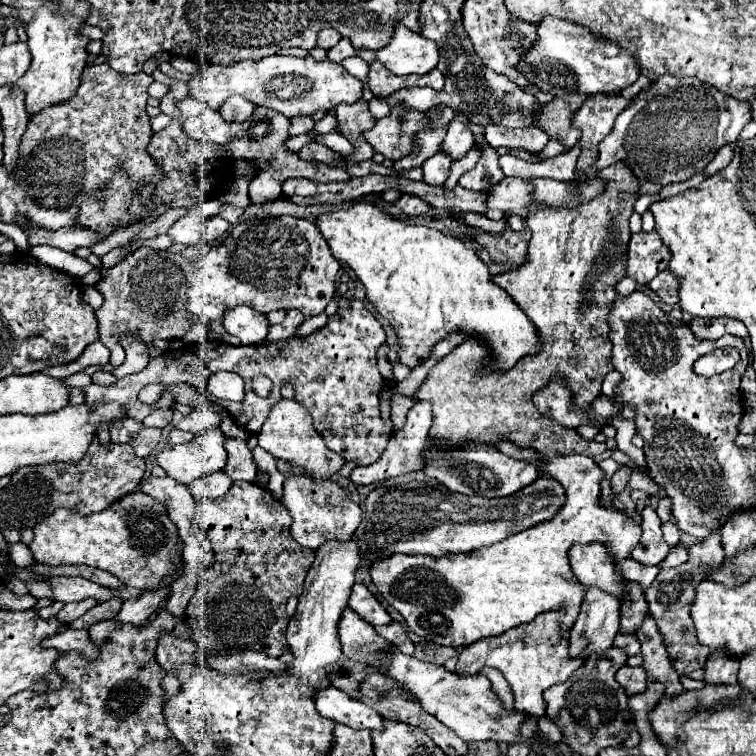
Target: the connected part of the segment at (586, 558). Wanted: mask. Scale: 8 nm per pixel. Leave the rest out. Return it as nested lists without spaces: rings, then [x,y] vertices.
[[[600,542],[574,544],[572,550],[568,550],[568,560],[572,572],[582,584],[596,586],[616,596],[624,594],[624,578],[616,574],[614,564]]]

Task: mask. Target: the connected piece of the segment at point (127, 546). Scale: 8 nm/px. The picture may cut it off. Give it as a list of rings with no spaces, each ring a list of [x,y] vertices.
[[[132,492],[124,496],[120,502],[114,502],[104,512],[88,514],[88,516],[80,516],[68,508],[58,508],[52,516],[44,518],[34,528],[34,540],[30,544],[30,550],[32,550],[34,560],[40,564],[48,564],[48,566],[86,564],[92,568],[106,570],[114,574],[118,580],[122,580],[126,586],[138,588],[142,592],[158,590],[164,578],[170,576],[178,568],[178,562],[182,560],[182,542],[180,542],[176,524],[168,518],[166,508],[144,492]]]

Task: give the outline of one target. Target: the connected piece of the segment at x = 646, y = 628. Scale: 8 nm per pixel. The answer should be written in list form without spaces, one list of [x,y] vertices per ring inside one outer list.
[[[646,616],[640,630],[636,632],[636,636],[642,644],[644,670],[646,670],[648,678],[658,678],[658,682],[662,682],[666,686],[666,694],[680,694],[682,692],[680,676],[672,670],[668,652],[662,644],[660,632],[656,630],[652,616]]]

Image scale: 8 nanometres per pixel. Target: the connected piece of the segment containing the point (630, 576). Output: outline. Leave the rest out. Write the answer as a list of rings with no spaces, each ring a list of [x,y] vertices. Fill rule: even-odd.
[[[624,558],[624,560],[620,560],[620,562],[618,562],[618,568],[622,570],[622,576],[624,576],[626,580],[640,582],[642,588],[648,588],[648,586],[654,582],[656,574],[660,572],[658,566],[646,566],[646,564],[642,564],[642,562],[636,562],[634,558]]]

